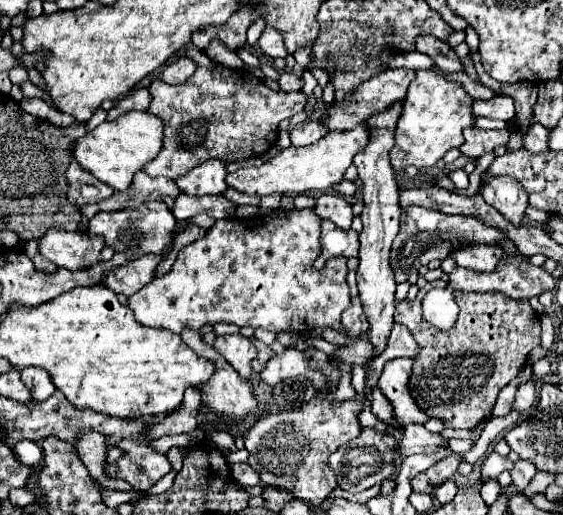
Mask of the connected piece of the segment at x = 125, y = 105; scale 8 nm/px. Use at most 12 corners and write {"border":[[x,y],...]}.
{"border":[[134,89],[108,109],[108,121],[146,111],[152,101],[148,89]]}

